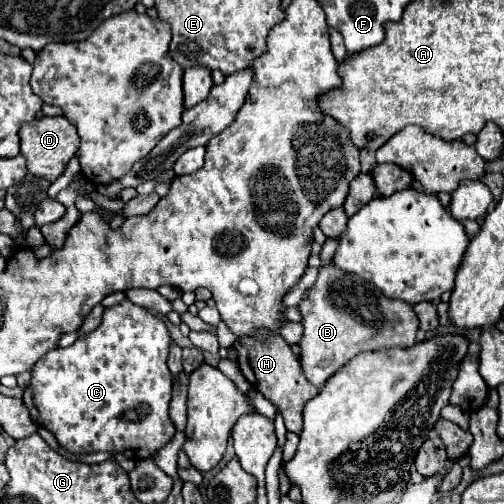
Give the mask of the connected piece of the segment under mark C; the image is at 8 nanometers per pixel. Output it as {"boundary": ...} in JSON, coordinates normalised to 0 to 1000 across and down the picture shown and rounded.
{"boundary":[[[246,593],[238,605],[226,605],[226,609],[218,609],[218,613],[206,617],[206,633],[202,633],[202,641],[198,641],[187,657],[179,657],[175,665],[159,665],[159,669],[155,669],[139,688],[131,688],[131,692],[111,688],[111,692],[95,696],[87,708],[79,708],[79,712],[63,724],[63,732],[60,732],[63,752],[60,752],[56,768],[48,772],[44,796],[48,796],[48,804],[56,808],[63,835],[67,835],[71,843],[95,851],[95,855],[111,867],[111,875],[119,879],[119,887],[131,891],[131,895],[143,899],[143,903],[175,903],[175,899],[214,895],[214,899],[254,899],[254,907],[266,911],[266,915],[294,911],[294,907],[302,907],[310,895],[317,895],[317,891],[345,867],[345,859],[349,859],[349,847],[345,847],[345,839],[341,839],[341,831],[337,831],[337,823],[333,823],[333,804],[337,804],[337,784],[341,784],[341,740],[337,740],[337,732],[333,732],[333,724],[329,724],[329,708],[333,708],[333,688],[337,688],[337,681],[341,681],[341,673],[337,673],[325,641],[321,641],[317,633],[310,633],[310,629],[306,629],[298,617],[290,617],[286,609],[274,609],[274,605],[266,605],[262,597]]]}

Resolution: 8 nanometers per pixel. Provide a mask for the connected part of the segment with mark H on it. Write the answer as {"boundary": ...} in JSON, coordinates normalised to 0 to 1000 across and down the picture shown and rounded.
{"boundary":[[[548,661],[548,665],[532,665],[532,673],[516,673],[516,665],[492,665],[484,673],[468,673],[460,681],[460,692],[468,692],[476,736],[496,756],[496,764],[508,776],[516,776],[532,796],[552,804],[552,815],[563,827],[571,855],[595,859],[599,812],[631,780],[631,772],[607,756],[595,716],[579,700],[575,685],[556,669],[556,661]]]}

